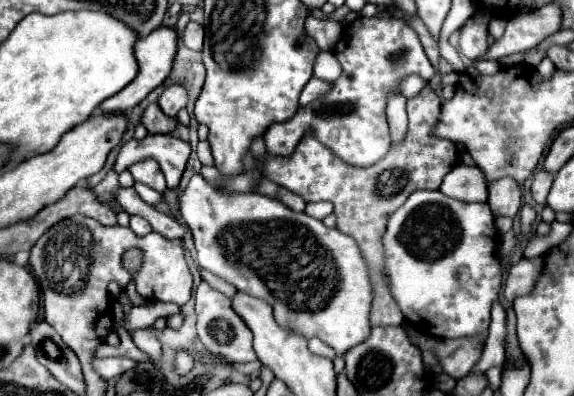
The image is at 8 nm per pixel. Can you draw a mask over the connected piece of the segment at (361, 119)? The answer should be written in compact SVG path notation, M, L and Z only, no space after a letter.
M394 16L354 20L350 26L346 26L334 56L342 66L340 78L332 82L324 96L316 98L308 106L298 108L290 120L276 122L264 132L266 150L270 154L288 156L306 136L306 132L314 132L314 136L326 148L332 148L332 152L336 152L336 156L346 164L356 168L372 166L390 150L388 122L384 114L388 96L400 94L400 82L410 74L418 74L426 82L436 74L418 40L418 34L408 26L406 20Z

